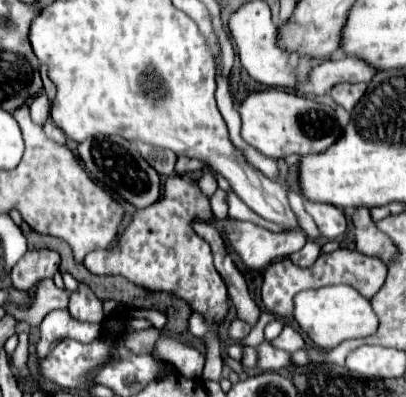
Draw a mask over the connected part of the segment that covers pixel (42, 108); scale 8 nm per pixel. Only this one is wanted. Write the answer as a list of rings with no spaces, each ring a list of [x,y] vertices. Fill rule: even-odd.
[[[39,93],[37,97],[33,97],[29,111],[31,111],[33,121],[37,125],[43,125],[49,119],[49,99],[47,99],[47,95],[45,93]]]

